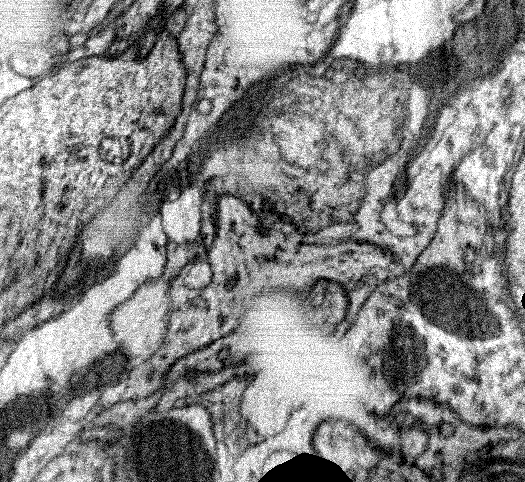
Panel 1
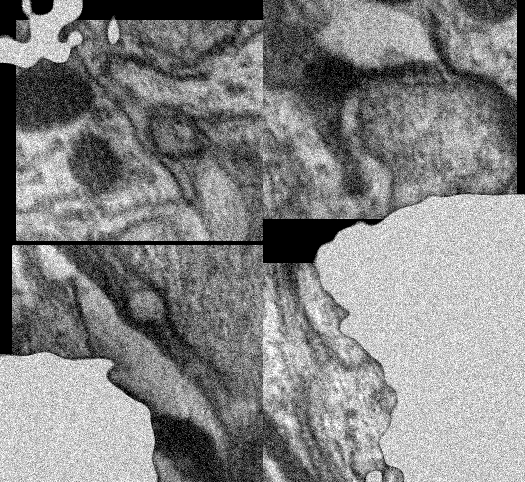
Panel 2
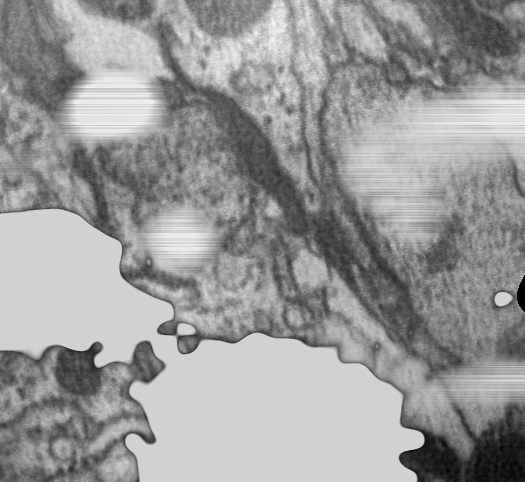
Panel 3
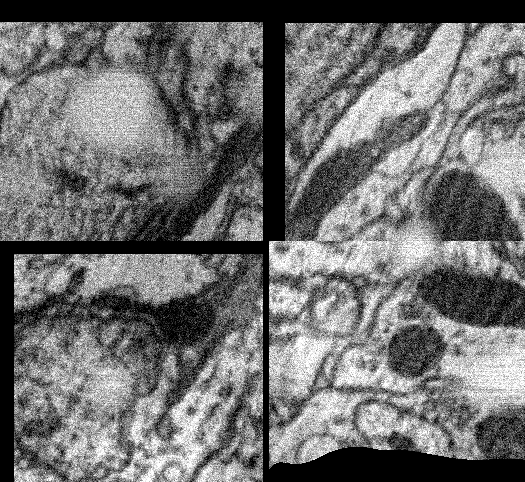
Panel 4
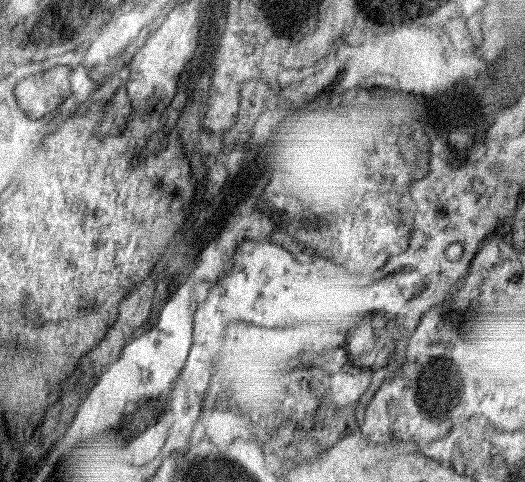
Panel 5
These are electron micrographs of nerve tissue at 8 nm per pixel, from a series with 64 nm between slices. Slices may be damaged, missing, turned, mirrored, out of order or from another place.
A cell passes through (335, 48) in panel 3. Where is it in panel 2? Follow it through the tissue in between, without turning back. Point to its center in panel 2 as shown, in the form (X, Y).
(321, 349)

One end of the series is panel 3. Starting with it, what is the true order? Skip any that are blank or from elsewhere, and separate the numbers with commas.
3, 1, 2, 4, 5

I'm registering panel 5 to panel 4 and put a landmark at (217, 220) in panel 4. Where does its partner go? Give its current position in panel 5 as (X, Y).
(228, 252)

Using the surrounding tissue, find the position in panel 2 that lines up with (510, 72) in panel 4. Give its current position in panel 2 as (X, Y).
(34, 343)

